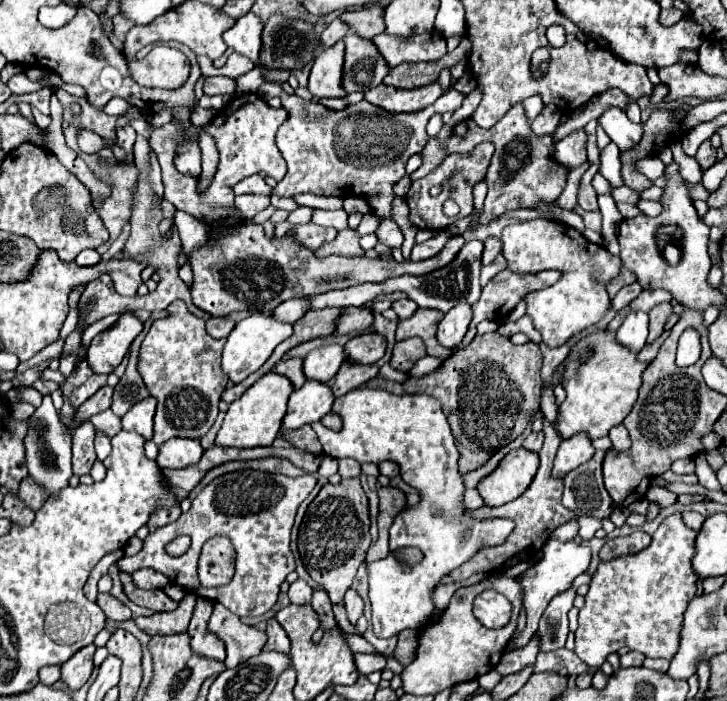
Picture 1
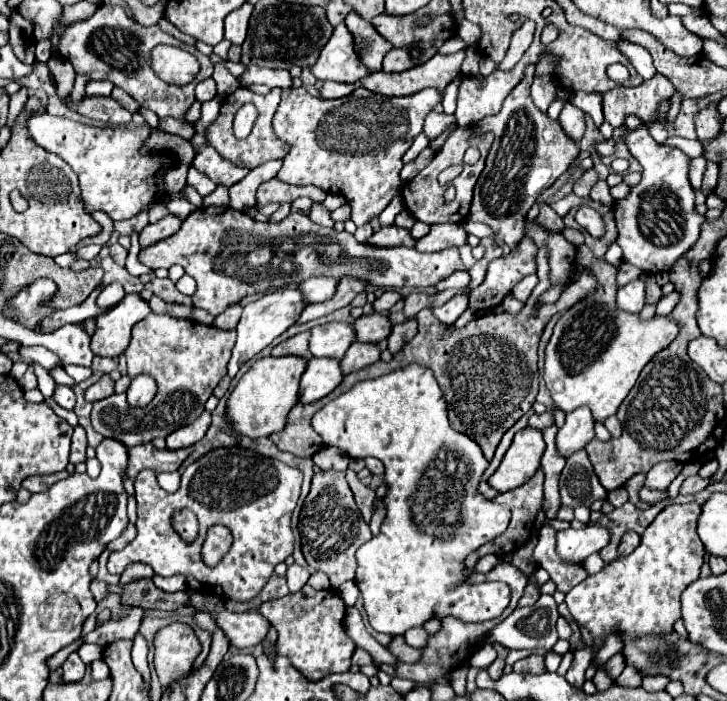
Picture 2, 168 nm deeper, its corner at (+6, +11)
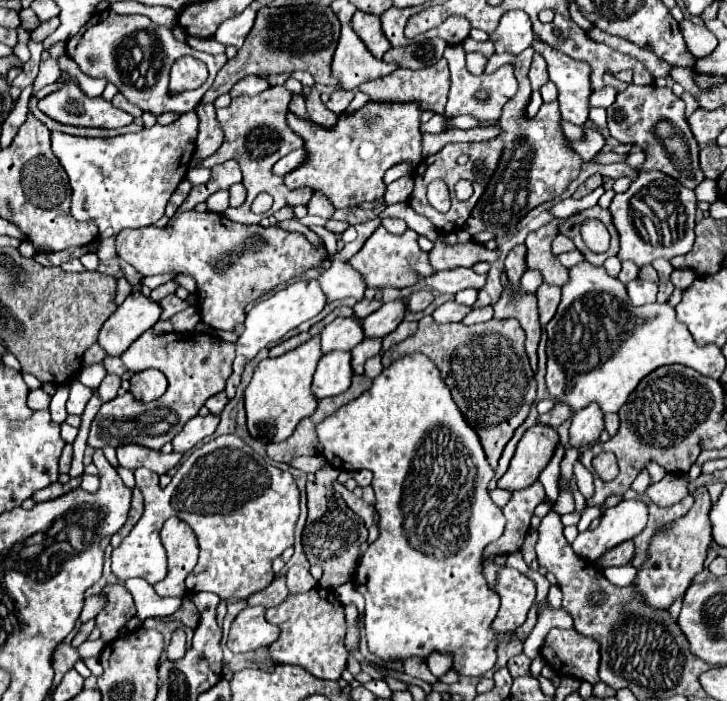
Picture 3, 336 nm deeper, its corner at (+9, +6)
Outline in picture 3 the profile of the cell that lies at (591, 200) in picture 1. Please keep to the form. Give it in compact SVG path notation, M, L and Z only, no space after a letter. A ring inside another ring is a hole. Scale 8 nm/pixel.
M594 174L594 176L590 176L582 186L578 186L578 190L574 192L574 198L582 198L582 196L590 194L590 192L596 190L598 186L602 186L602 176L600 176L600 174Z

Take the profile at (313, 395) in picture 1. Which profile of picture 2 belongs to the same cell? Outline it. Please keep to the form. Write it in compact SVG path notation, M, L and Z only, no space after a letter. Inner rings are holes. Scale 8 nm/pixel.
M311 359L301 377L299 403L307 405L307 403L315 403L317 399L323 399L341 383L341 379L343 373L339 369L339 361Z

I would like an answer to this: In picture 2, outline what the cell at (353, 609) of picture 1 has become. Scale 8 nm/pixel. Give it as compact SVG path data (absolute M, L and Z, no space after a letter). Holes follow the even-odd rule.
M305 585L297 593L289 593L281 599L265 601L259 607L259 611L279 631L277 653L285 655L305 679L319 681L329 673L349 671L355 643L343 627L345 601L339 595L335 595L333 589L315 591L313 587ZM309 595L315 595L315 599L309 599Z

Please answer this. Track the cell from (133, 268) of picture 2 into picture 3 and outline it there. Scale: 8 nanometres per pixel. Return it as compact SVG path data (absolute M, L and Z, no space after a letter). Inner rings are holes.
M162 274L162 275L154 275L143 277L141 280L142 285L148 286L151 290L156 288L156 286L160 286L170 280L175 278L176 274Z

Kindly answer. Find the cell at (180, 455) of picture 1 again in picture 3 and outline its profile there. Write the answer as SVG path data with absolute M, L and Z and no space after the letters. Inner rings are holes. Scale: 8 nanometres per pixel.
M214 414L208 416L194 416L192 420L186 422L186 426L182 428L182 432L172 440L174 450L176 452L186 452L190 448L194 448L198 442L202 442L204 438L212 436L216 426L218 426L220 418Z

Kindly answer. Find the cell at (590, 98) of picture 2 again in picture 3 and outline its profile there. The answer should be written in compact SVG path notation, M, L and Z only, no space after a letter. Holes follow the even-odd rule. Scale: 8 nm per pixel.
M606 86L606 88L602 88L602 90L596 90L596 92L590 96L590 104L592 104L592 106L608 108L608 106L614 102L616 94L618 94L618 90L616 90L616 88Z

